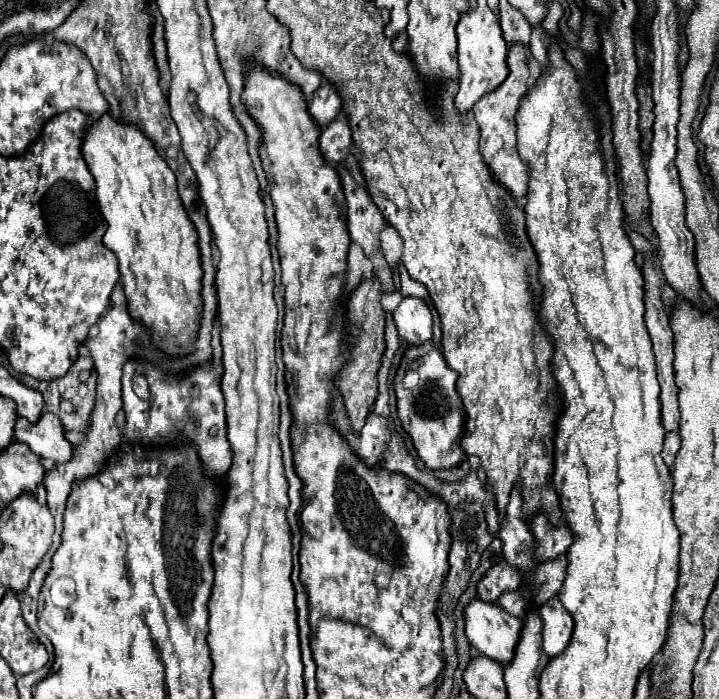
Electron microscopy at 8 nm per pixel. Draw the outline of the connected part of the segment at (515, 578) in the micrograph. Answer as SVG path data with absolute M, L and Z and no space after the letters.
M505 559L493 565L477 585L477 597L487 603L495 603L505 591L515 591L521 585L521 573Z

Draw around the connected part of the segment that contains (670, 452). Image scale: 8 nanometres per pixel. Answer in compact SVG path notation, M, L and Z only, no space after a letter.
M675 431L675 433L667 433L665 435L665 445L663 445L663 461L671 467L673 465L673 459L675 459L675 455L677 455L677 451L679 451L679 445L681 445L681 439L679 439L679 433Z

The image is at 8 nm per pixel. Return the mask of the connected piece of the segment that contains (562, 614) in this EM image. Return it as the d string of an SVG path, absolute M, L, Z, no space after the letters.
M551 597L539 607L539 617L543 619L543 651L549 657L555 657L567 647L571 639L573 619L557 597Z

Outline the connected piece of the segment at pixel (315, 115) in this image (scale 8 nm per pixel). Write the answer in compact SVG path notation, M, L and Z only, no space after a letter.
M323 83L319 91L315 91L315 95L309 99L307 105L307 113L311 115L317 127L329 125L339 111L341 111L341 103L339 97L335 95L335 87L327 87L327 83Z

